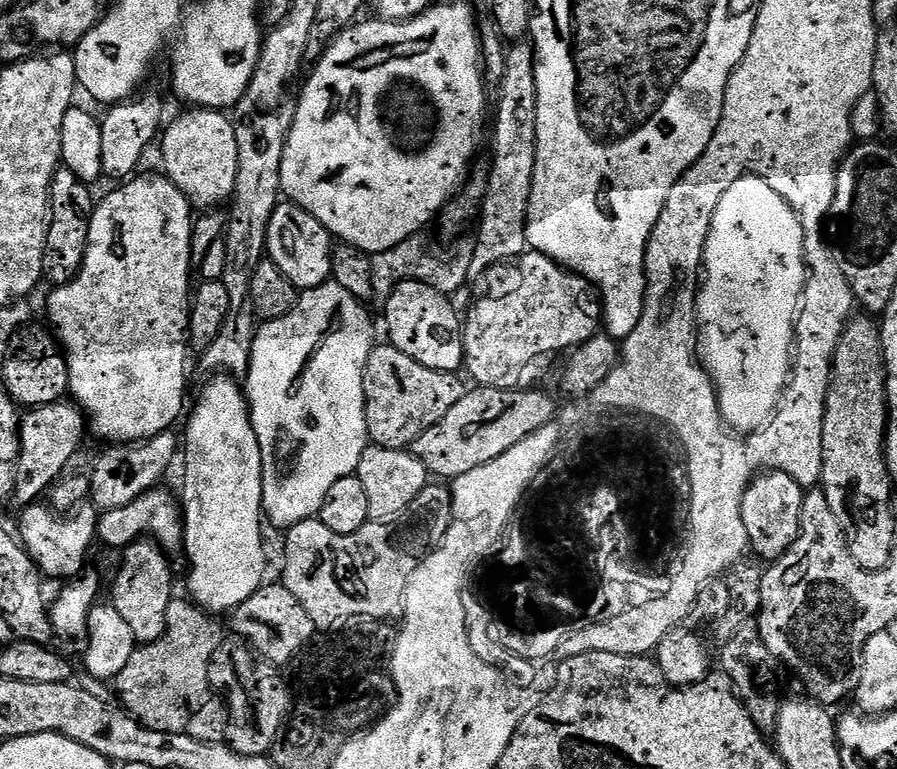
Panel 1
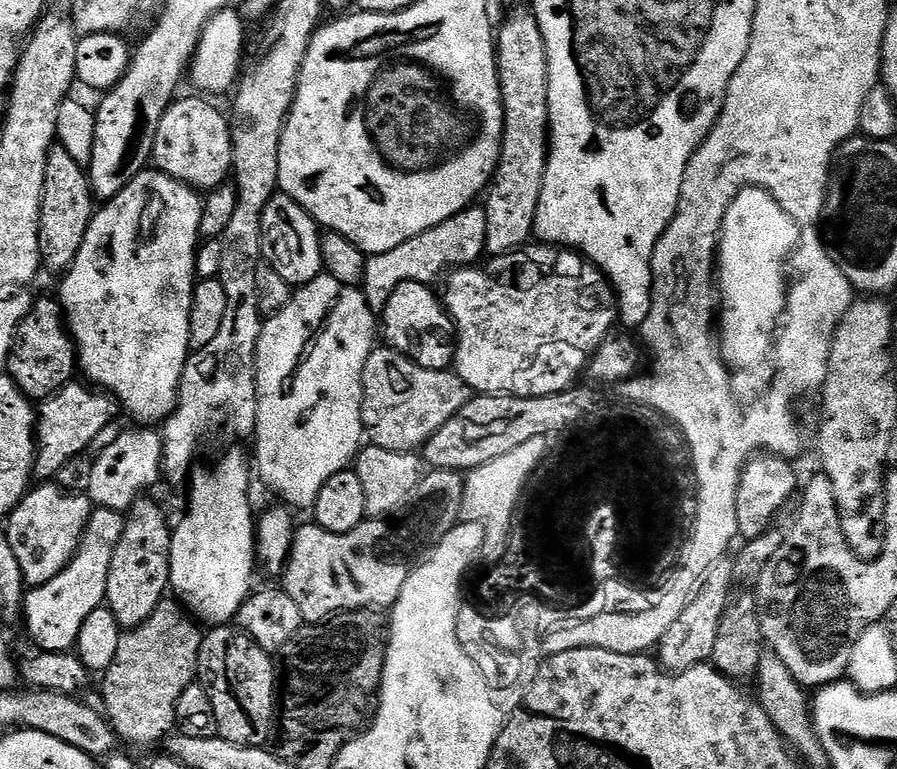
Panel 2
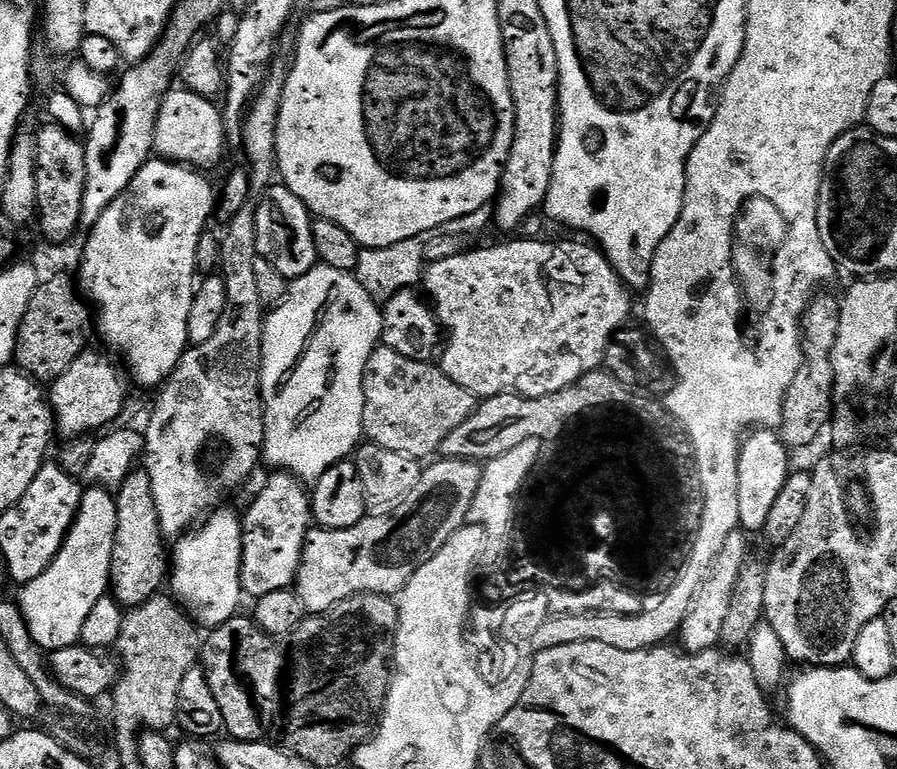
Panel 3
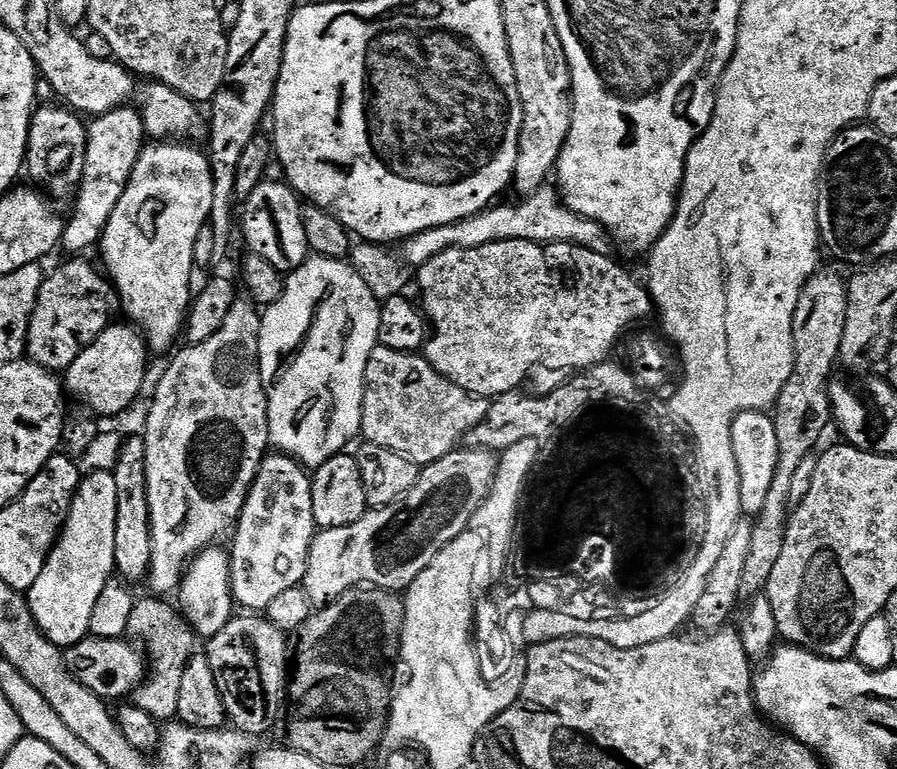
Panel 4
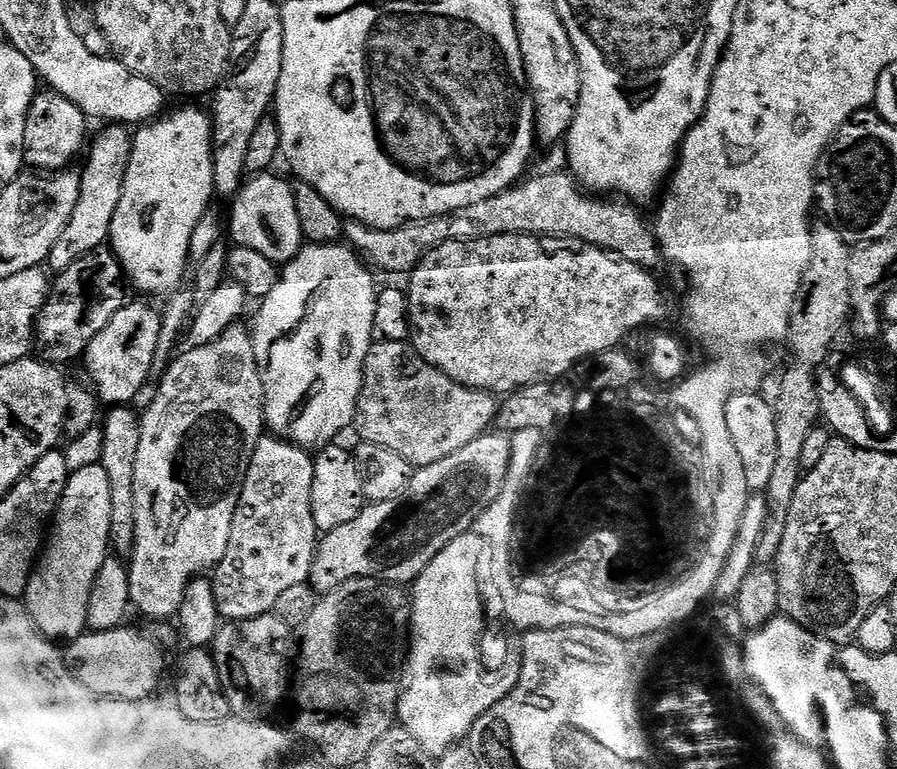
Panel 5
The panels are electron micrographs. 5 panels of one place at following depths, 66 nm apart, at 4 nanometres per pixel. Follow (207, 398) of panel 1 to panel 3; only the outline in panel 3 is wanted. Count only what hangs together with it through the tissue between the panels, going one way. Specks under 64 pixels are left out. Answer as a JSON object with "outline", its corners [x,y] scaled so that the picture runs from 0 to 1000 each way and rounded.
{"outline":[[[250,658],[237,664],[226,680],[206,692],[195,704],[196,718],[194,713],[190,723],[190,765],[192,759],[191,769],[195,779],[224,818],[235,819],[247,814],[269,795],[271,693],[269,672],[262,671],[254,658]]]}

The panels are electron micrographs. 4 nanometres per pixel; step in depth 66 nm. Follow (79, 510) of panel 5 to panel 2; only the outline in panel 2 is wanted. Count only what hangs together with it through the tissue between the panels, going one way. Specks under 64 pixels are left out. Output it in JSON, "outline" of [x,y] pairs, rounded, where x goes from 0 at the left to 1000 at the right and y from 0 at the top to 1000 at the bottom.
{"outline":[[[107,661],[91,694],[85,724],[65,748],[56,752],[56,757],[28,774],[25,806],[31,810],[31,822],[43,847],[78,848],[84,844],[91,809],[108,788],[117,784],[123,726],[127,726],[127,710],[132,710],[132,700],[136,700],[138,678],[139,672],[133,666]]]}

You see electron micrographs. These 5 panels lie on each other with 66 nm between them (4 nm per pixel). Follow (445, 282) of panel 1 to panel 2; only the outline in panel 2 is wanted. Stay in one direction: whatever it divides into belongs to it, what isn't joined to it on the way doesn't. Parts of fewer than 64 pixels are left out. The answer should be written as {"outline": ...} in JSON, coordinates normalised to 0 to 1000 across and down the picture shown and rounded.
{"outline":[[[528,265],[513,274],[506,283],[472,300],[465,309],[454,311],[429,330],[411,334],[402,373],[414,406],[420,411],[427,410],[436,382],[448,367],[464,365],[479,372],[487,363],[488,367],[498,351],[534,342],[543,326],[541,315],[542,276],[538,267]]]}

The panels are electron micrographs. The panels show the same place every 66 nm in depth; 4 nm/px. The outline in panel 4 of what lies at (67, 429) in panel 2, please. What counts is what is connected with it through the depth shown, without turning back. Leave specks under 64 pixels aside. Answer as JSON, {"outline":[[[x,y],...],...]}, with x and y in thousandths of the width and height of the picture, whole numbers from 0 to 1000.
{"outline":[[[126,419],[120,423],[118,429],[114,429],[109,434],[109,440],[105,440],[105,445],[100,445],[100,450],[96,450],[96,455],[91,455],[91,460],[87,460],[87,466],[82,466],[82,471],[74,485],[75,508],[79,514],[81,510],[82,514],[89,515],[88,524],[111,544],[136,540],[155,518],[156,508],[161,505],[161,488],[165,484],[167,454],[161,433],[146,420],[137,420]]]}

